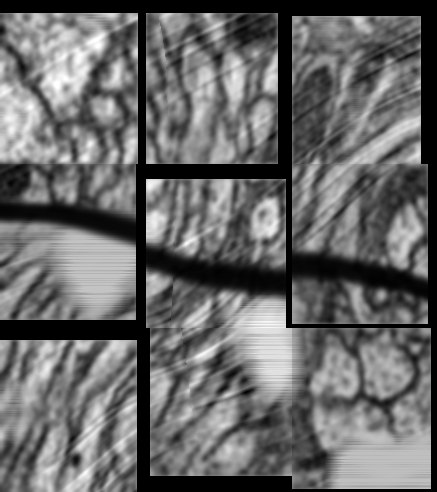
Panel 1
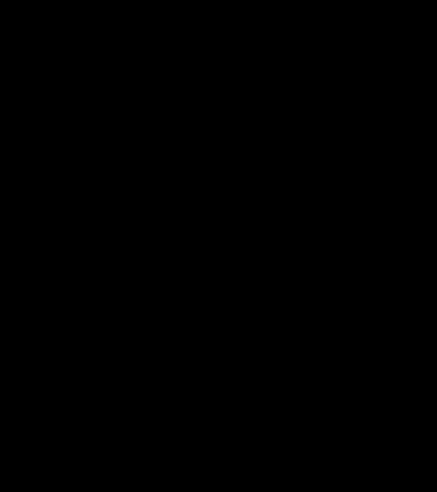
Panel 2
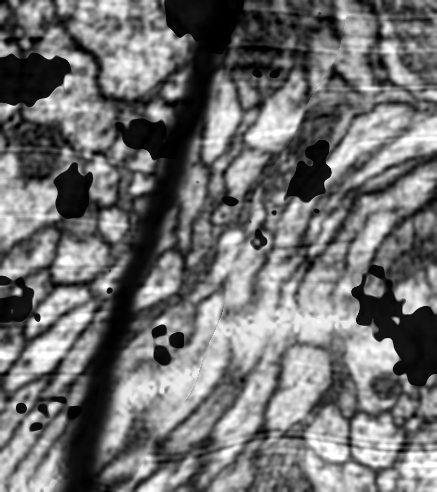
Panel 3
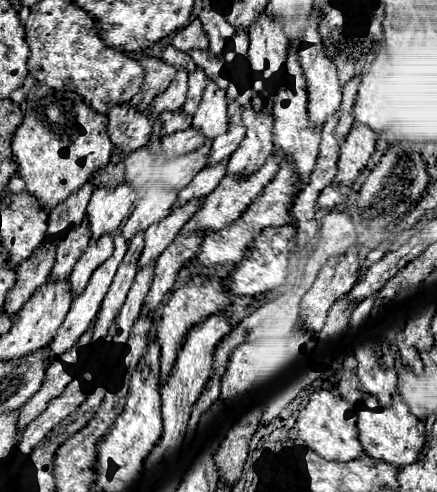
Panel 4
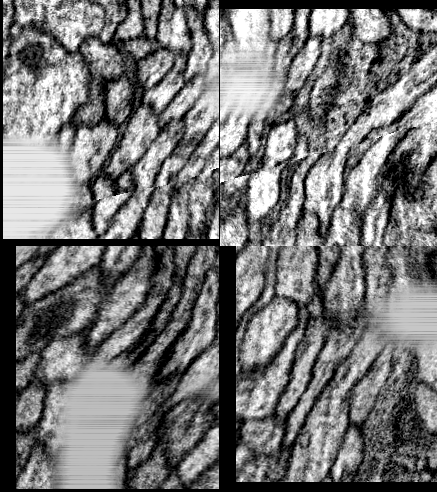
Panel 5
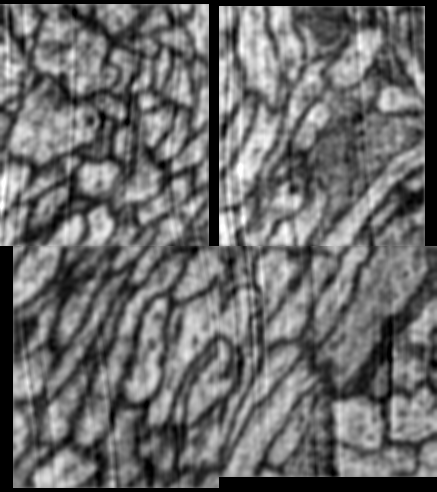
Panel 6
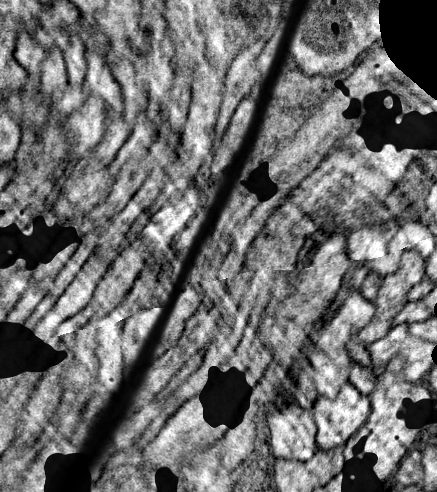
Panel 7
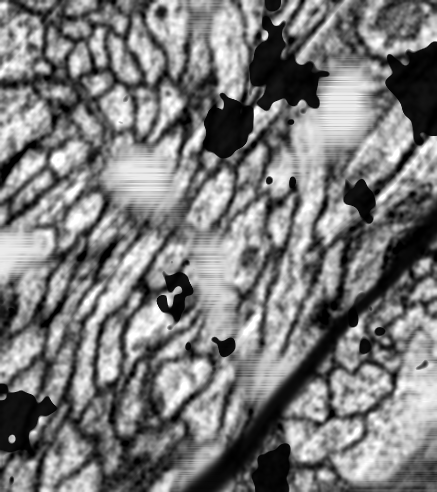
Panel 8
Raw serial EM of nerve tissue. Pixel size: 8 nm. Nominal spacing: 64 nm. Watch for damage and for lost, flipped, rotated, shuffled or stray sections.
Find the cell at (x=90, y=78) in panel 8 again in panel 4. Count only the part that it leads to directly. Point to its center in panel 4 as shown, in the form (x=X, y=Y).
(x=176, y=121)

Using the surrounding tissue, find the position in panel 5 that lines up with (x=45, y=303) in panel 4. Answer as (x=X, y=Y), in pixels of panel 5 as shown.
(x=72, y=250)

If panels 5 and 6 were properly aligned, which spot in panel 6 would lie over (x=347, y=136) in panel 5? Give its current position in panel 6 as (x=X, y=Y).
(x=366, y=192)

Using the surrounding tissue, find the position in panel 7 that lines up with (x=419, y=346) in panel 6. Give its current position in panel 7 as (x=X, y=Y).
(x=337, y=345)

